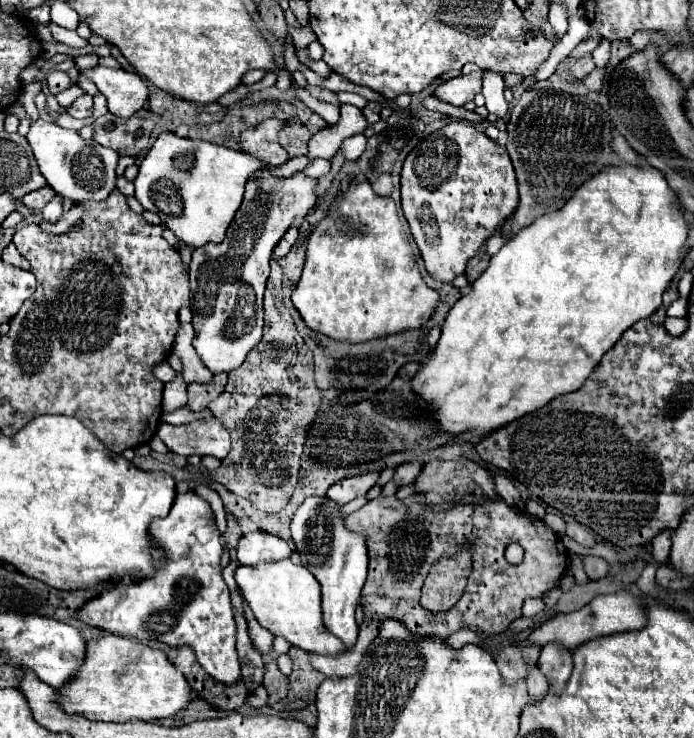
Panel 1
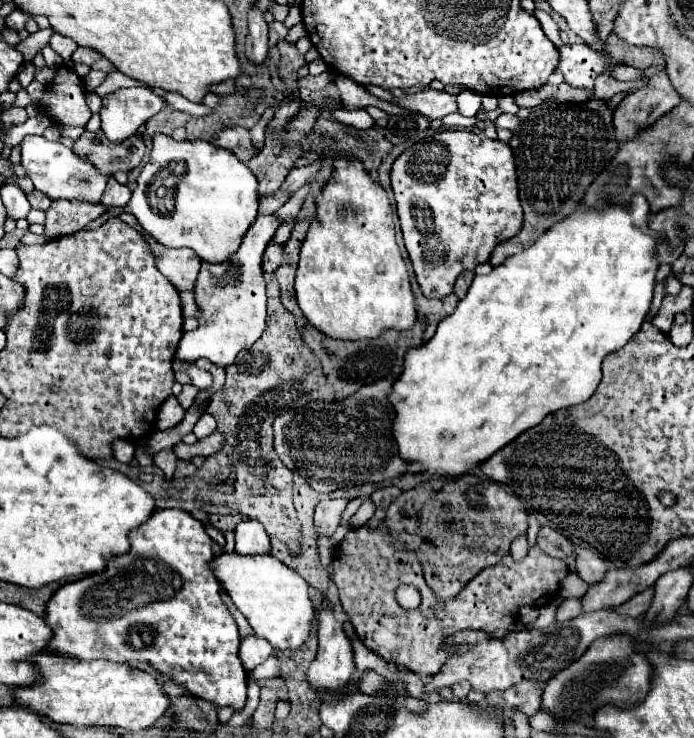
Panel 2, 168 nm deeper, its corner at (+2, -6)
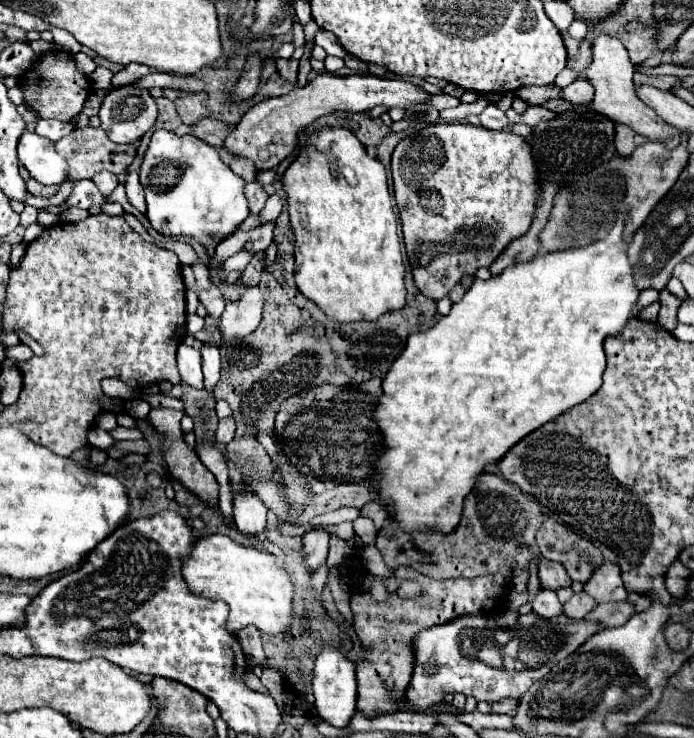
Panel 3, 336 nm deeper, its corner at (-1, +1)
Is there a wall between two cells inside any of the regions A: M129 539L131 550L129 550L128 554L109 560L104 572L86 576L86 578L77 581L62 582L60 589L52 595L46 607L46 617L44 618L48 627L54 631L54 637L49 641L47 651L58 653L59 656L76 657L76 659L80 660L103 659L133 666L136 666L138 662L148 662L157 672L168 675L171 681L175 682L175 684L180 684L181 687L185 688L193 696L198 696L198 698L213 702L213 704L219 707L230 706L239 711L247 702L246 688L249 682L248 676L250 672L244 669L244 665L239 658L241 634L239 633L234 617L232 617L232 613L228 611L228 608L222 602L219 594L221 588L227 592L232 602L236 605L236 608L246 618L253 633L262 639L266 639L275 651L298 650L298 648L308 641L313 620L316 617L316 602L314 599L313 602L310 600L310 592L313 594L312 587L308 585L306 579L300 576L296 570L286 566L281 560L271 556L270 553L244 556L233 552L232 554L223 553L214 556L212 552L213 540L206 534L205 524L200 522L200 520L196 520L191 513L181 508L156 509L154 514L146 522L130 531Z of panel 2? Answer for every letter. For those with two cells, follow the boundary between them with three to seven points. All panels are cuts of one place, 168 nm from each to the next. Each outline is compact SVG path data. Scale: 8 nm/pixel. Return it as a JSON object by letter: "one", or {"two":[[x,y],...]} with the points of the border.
{"A":{"two":[[215,556],[211,560],[211,570],[222,587]]}}

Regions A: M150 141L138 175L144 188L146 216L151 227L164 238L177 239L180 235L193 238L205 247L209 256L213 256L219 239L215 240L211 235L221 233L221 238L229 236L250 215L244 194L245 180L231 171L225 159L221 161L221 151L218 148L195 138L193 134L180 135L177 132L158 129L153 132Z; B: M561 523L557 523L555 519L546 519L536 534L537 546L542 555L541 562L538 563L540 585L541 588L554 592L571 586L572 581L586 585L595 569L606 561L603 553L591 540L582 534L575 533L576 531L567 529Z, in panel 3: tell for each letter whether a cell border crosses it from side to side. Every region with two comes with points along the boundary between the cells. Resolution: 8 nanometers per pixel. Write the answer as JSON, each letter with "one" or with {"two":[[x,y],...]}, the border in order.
{"A":"one","B":{"two":[[542,558],[557,561],[572,580]]}}

